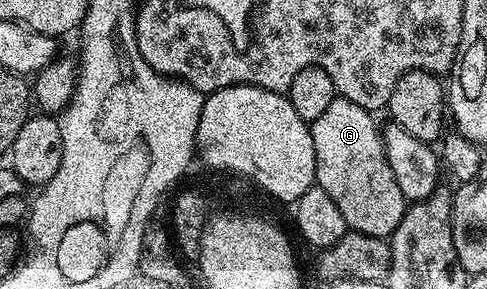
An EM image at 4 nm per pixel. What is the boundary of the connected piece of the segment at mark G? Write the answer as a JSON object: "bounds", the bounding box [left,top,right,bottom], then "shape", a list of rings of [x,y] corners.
{"bounds":[311,96,406,240],"shape":[[[338,96],[330,104],[330,108],[326,108],[322,116],[318,116],[318,120],[311,122],[316,157],[315,185],[322,187],[326,196],[330,196],[334,204],[338,204],[338,212],[342,212],[342,220],[346,220],[349,231],[388,240],[402,220],[406,199],[402,188],[398,186],[398,180],[394,180],[394,172],[388,163],[381,127],[376,127],[376,122],[372,118],[375,117],[369,111]]]}

